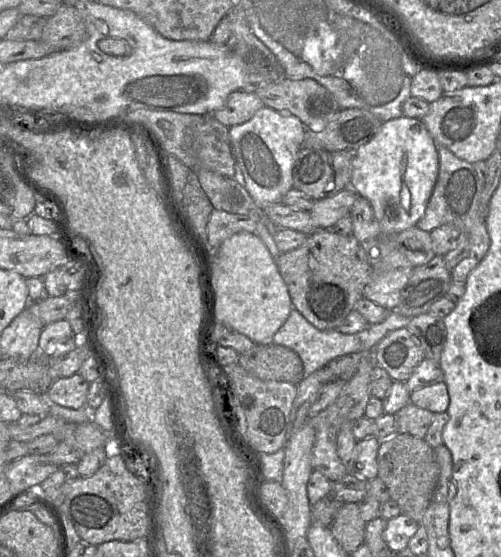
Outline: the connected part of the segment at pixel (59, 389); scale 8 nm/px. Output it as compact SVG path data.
M75 373L70 377L55 379L45 393L45 398L60 406L77 410L86 405L89 386L88 381Z

